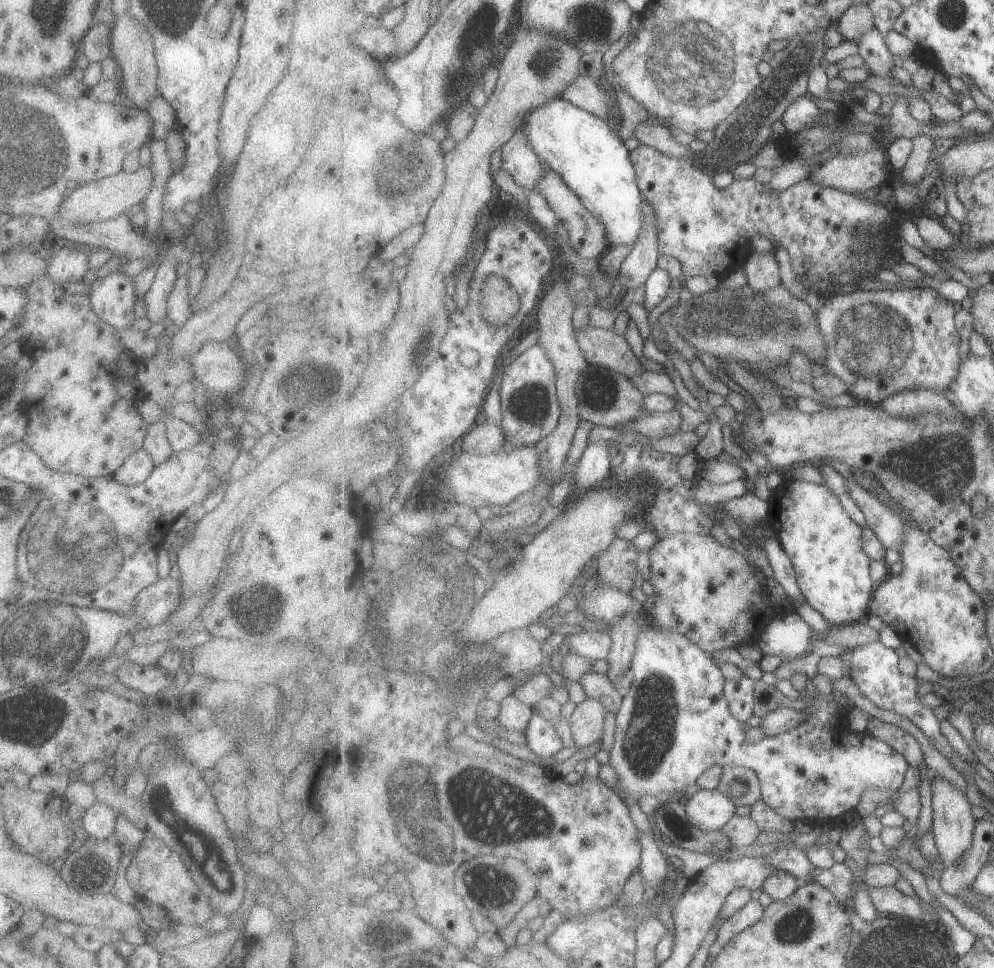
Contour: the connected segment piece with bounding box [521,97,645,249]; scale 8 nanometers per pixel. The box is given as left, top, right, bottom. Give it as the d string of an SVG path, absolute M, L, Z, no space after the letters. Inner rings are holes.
M564 97L532 110L521 131L528 132L530 144L538 156L548 167L560 172L586 208L604 222L611 247L630 246L633 249L638 238L642 238L645 198L638 170L632 162L633 142L619 136L618 129L614 130L608 119L584 110Z

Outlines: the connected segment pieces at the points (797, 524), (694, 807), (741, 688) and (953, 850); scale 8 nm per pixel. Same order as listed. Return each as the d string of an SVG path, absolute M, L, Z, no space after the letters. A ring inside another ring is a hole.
M793 480L780 484L770 496L770 504L772 504L772 512L770 512L769 524L774 528L777 533L777 538L781 542L782 547L785 549L787 556L790 558L795 569L795 578L797 584L801 589L801 592L805 595L809 604L823 615L823 618L833 626L848 626L848 624L854 624L854 622L862 622L867 619L871 614L871 604L875 597L875 591L878 588L877 582L872 580L872 574L870 574L870 564L872 564L872 558L864 552L864 528L854 522L854 518L846 512L846 508L842 506L840 498L830 490L826 485L809 482L806 480Z
M719 788L701 789L701 791L694 794L691 798L684 799L686 805L686 814L688 814L688 821L702 831L712 832L715 830L722 830L735 816L738 814L738 805L734 800L730 800L722 790Z
M742 674L739 680L733 679L728 680L726 684L726 696L731 705L731 712L743 722L754 723L757 718L752 718L754 716L754 706L756 706L756 694L754 694L754 688L758 681L754 682L750 676Z
M933 773L935 783L933 784L934 824L935 839L937 848L942 854L942 860L946 866L954 866L954 862L960 862L972 846L974 846L974 832L977 828L977 819L972 814L972 804L970 803L966 791L958 789L954 783L949 782L941 774Z

